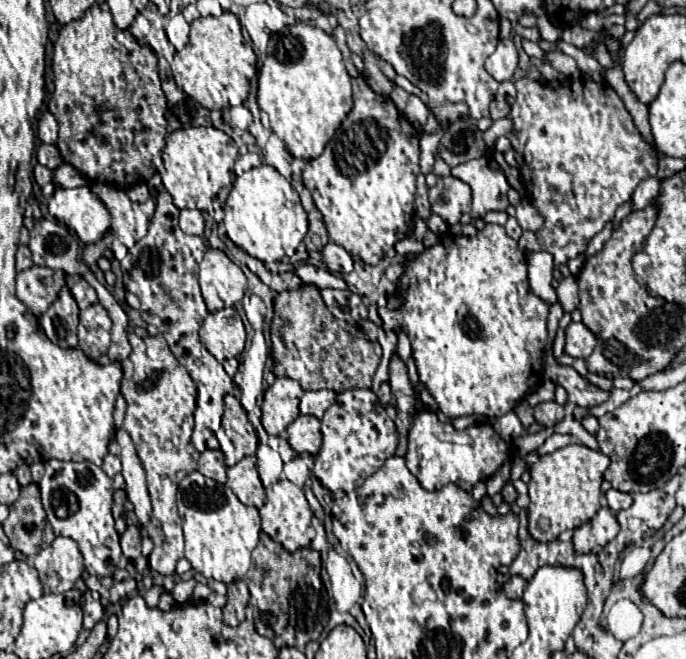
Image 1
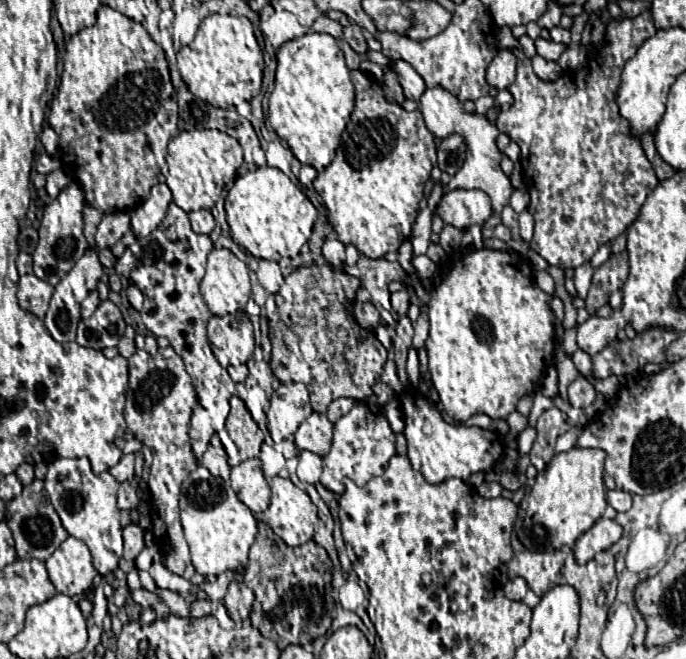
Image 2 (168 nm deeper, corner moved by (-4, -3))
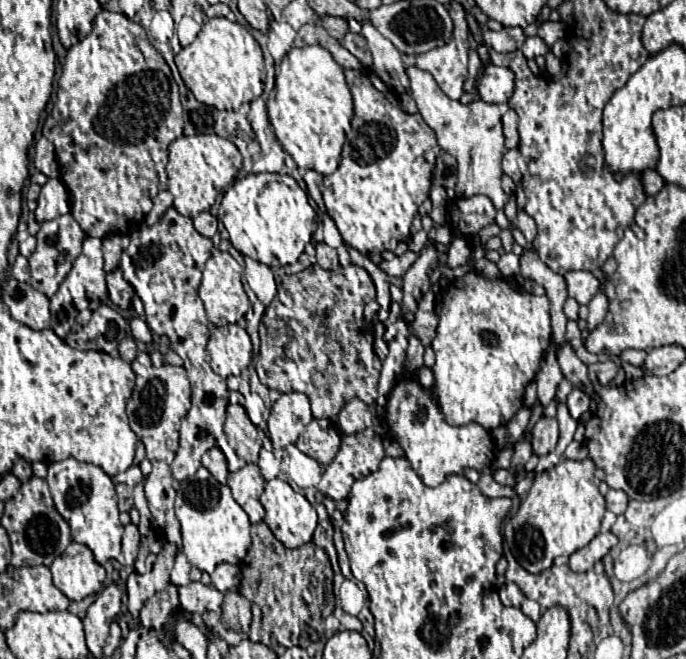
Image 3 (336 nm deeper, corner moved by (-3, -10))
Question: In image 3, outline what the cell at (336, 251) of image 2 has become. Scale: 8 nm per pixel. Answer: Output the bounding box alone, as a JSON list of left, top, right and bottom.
[316,242,340,270]

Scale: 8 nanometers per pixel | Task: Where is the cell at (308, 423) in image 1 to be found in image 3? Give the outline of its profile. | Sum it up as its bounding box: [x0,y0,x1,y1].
[296,420,340,466]

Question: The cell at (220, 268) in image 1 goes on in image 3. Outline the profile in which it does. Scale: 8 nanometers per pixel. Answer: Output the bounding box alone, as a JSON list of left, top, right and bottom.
[200,248,250,326]

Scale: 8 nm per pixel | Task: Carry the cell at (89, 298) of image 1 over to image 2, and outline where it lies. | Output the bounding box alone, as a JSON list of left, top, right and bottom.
[81,291,101,319]

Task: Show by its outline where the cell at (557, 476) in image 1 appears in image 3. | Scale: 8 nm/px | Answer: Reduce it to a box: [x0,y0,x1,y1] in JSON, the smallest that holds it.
[504,460,604,574]

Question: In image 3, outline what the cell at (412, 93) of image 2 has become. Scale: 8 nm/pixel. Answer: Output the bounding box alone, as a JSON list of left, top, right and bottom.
[362,18,410,94]

